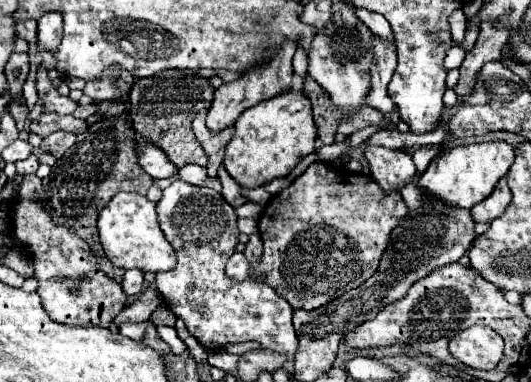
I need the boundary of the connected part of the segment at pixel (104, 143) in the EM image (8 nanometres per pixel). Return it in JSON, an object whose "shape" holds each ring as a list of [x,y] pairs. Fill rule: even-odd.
{"shape":[[[126,114],[120,118],[102,118],[86,128],[86,132],[76,136],[74,146],[70,146],[64,156],[56,162],[50,176],[42,180],[44,188],[36,198],[42,208],[50,214],[52,222],[58,226],[66,226],[74,230],[82,240],[90,244],[94,250],[100,270],[106,272],[108,278],[120,282],[124,276],[122,268],[116,268],[108,262],[100,238],[98,238],[98,214],[118,192],[138,192],[146,196],[152,186],[152,178],[138,166],[138,158],[134,154],[134,132],[126,120]]]}

